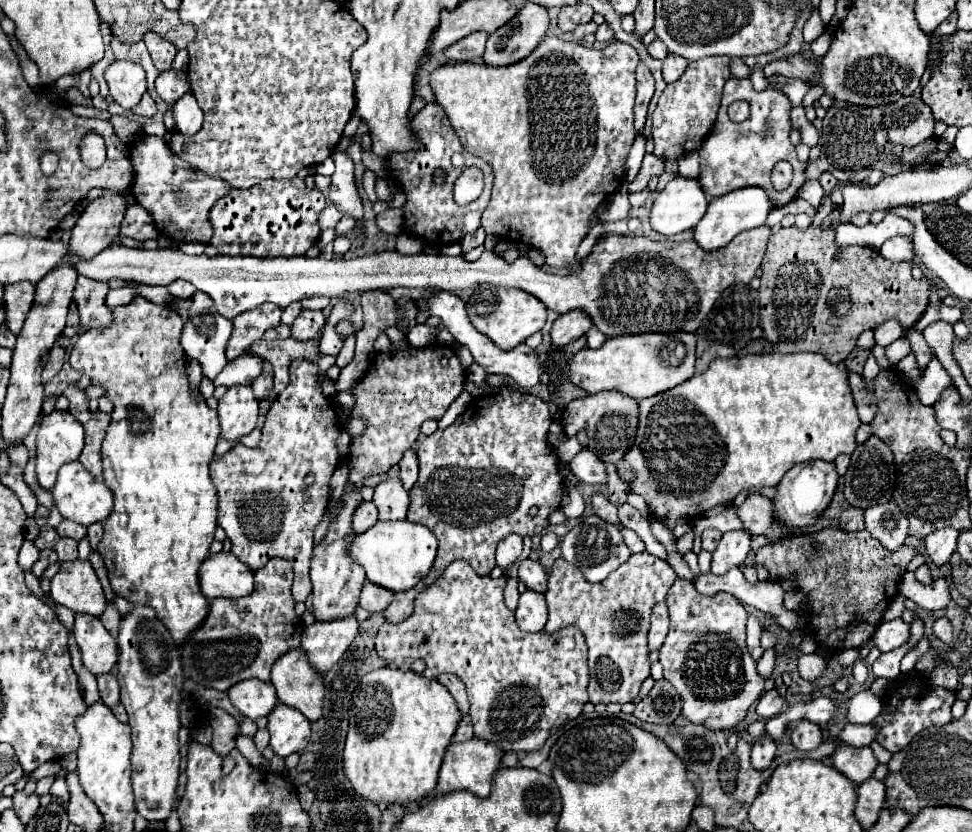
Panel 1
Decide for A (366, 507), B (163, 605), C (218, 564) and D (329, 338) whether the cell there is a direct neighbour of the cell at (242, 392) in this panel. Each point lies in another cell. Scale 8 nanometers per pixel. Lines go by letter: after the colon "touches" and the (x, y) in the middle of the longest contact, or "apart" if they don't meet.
A: apart
B: touches (219, 422)
C: apart
D: apart

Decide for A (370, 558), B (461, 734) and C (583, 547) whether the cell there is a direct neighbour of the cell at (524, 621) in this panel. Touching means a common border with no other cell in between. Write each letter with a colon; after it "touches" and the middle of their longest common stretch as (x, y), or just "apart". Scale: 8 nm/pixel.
A: apart
B: apart
C: apart

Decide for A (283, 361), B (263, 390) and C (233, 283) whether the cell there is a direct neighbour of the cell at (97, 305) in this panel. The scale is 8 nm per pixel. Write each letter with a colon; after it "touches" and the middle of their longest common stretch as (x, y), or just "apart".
A: apart
B: apart
C: touches (94, 279)

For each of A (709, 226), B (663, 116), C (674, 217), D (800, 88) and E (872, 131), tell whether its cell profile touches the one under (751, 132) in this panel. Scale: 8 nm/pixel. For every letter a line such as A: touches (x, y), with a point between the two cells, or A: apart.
A: touches (745, 187)
B: touches (717, 113)
C: touches (702, 187)
D: touches (785, 94)
E: touches (804, 171)

